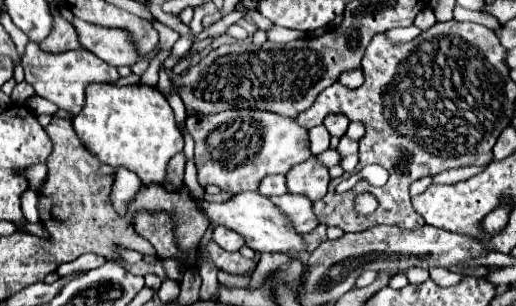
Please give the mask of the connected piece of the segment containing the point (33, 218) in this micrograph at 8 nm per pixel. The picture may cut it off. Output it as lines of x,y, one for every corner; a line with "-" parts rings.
28,189
21,197
21,209
26,220
30,223
38,223
38,193

